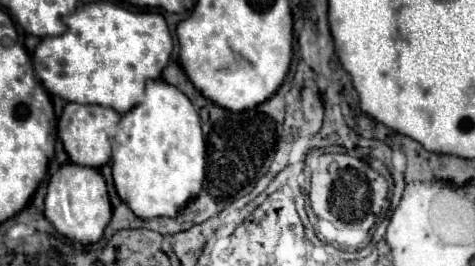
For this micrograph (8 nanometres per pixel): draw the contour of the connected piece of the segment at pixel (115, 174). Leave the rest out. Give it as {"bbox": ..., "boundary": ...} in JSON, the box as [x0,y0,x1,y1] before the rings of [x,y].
{"bbox":[108,80,205,216],"boundary":[[[149,80],[141,104],[121,116],[119,132],[113,144],[113,156],[108,163],[112,166],[112,177],[119,198],[125,200],[137,216],[175,216],[187,202],[197,196],[205,178],[205,137],[199,114],[189,98],[165,80]]]}

